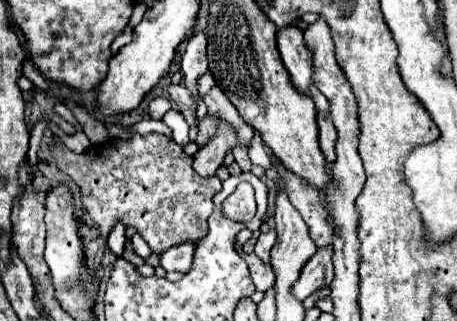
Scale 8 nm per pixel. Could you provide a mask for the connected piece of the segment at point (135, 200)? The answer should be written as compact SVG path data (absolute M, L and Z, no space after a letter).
M134 133L128 141L106 141L104 145L92 145L84 153L74 153L54 141L48 141L48 147L56 167L80 189L80 207L84 213L80 237L84 241L86 265L94 273L98 273L102 265L106 237L116 221L134 227L154 253L164 253L186 241L198 241L208 233L208 217L214 211L212 197L222 189L222 183L218 177L204 179L196 175L192 157L188 157L172 139L160 133Z

